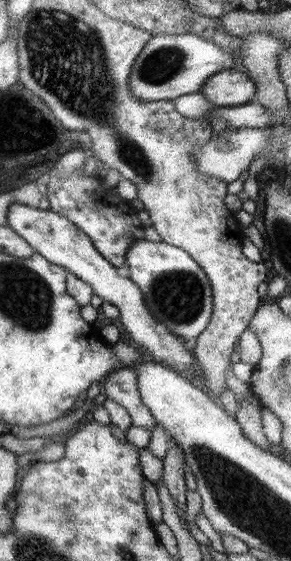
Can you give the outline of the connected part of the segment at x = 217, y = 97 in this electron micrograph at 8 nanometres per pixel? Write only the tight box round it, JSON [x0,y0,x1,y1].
[200,68,256,107]

